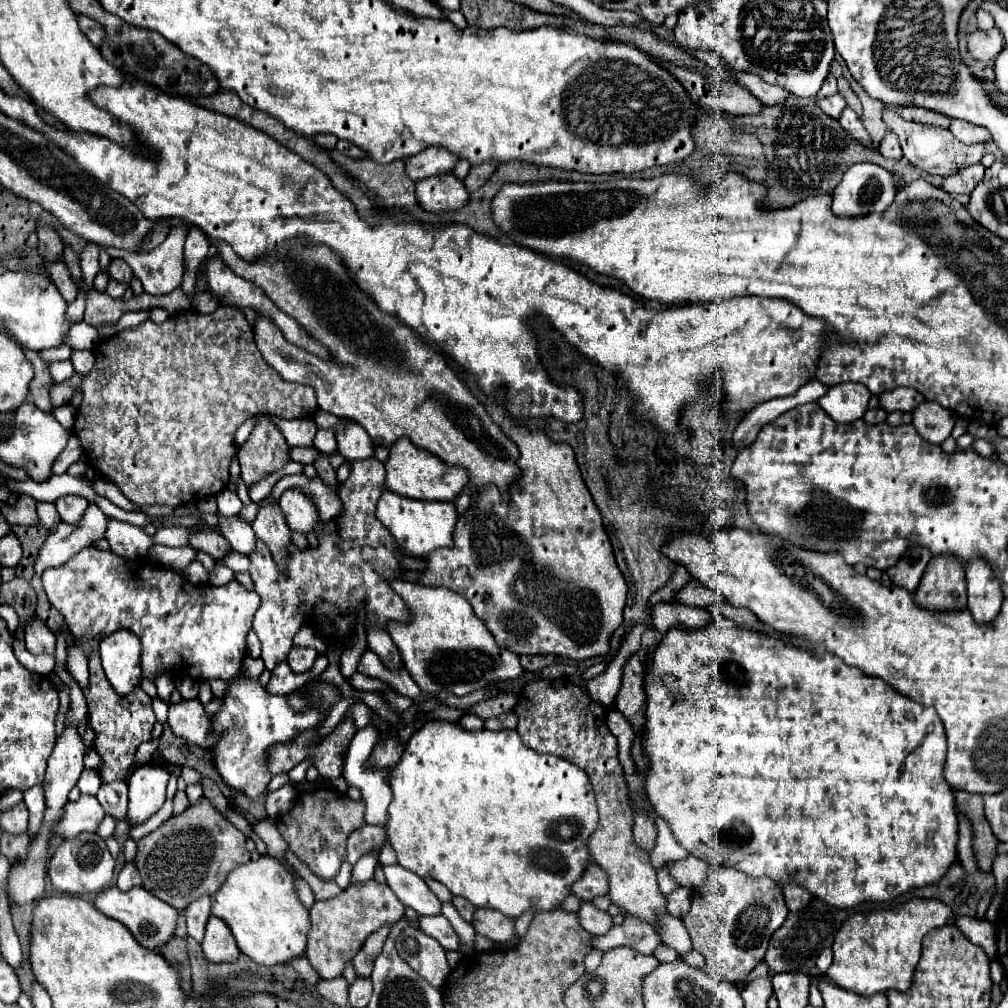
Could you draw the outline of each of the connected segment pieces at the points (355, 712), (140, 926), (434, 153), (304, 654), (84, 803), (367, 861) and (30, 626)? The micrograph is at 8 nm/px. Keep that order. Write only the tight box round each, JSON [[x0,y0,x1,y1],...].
[[348,704,374,728],[92,886,178,950],[404,146,458,180],[288,646,318,674],[52,794,104,840],[350,850,380,886],[24,618,56,656]]

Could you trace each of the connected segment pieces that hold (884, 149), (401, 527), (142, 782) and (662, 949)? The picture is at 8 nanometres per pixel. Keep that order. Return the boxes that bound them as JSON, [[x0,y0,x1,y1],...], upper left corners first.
[[878,132,902,158],[376,492,458,558],[128,764,168,826],[654,944,678,962]]

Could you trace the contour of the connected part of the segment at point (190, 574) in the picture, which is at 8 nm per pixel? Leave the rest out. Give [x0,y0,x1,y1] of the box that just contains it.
[184,560,208,584]

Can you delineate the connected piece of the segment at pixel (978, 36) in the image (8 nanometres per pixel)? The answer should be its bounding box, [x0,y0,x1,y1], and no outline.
[966,28,1004,62]

